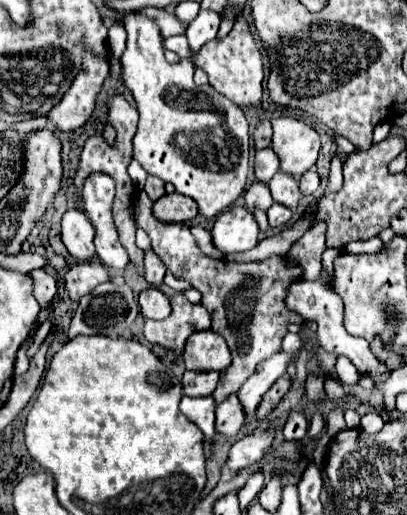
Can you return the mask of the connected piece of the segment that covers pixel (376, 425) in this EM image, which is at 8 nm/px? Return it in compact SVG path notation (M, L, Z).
M368 412L366 415L361 417L360 421L360 429L364 429L366 433L376 433L376 431L380 431L382 429L382 419L380 419L380 415L374 412Z

